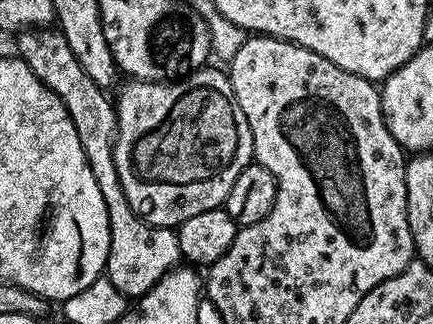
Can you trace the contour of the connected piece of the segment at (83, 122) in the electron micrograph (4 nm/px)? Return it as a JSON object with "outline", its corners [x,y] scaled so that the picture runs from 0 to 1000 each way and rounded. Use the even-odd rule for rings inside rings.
{"outline":[[[72,86],[39,108],[39,176],[74,210],[74,222],[113,278],[129,284],[176,383],[176,420],[185,420],[185,457],[203,481],[203,519],[222,543],[231,605],[240,605],[240,642],[249,642],[249,802],[240,855],[263,877],[293,926],[316,926],[339,907],[388,836],[423,806],[409,719],[388,698],[344,698],[305,654],[277,568],[277,543],[263,503],[263,414],[273,404],[273,358],[261,312],[245,306],[247,281],[203,247],[203,222],[185,210],[185,185],[157,148],[141,93],[132,86]]]}

